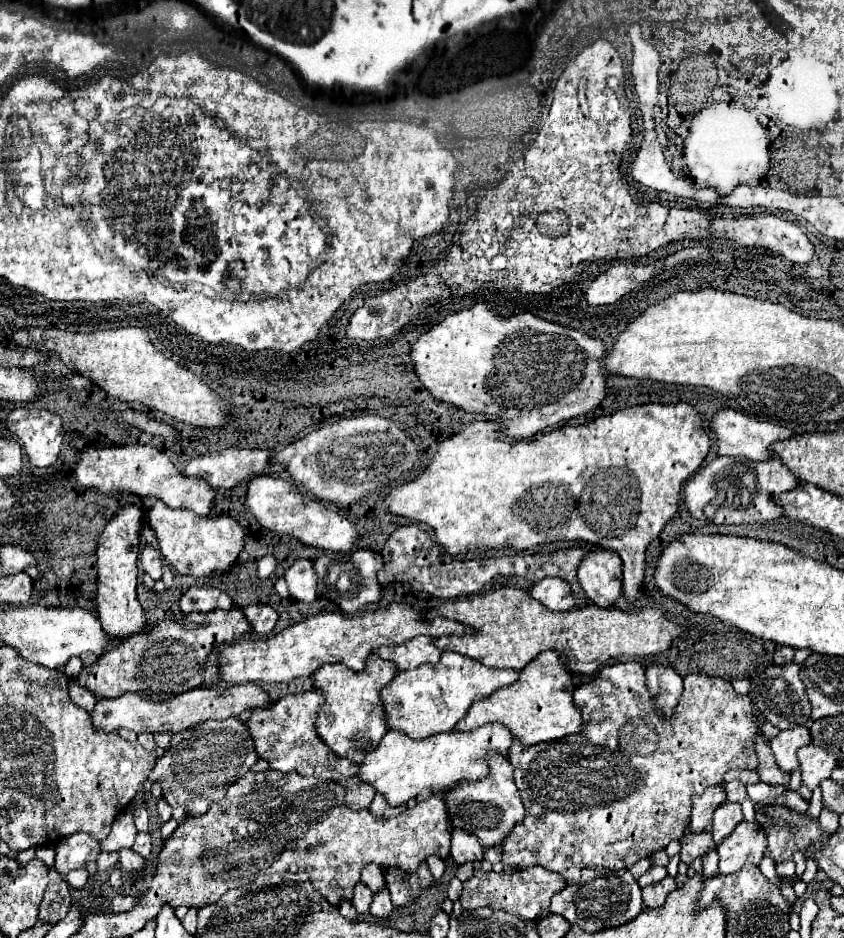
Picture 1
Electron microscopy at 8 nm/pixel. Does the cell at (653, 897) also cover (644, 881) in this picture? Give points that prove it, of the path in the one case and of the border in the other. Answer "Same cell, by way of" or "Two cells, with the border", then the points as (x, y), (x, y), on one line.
Two cells, with the border (642, 888), (648, 887), (648, 885), (653, 885), (654, 883), (660, 883), (660, 881), (662, 881), (664, 877), (667, 877), (669, 875)

